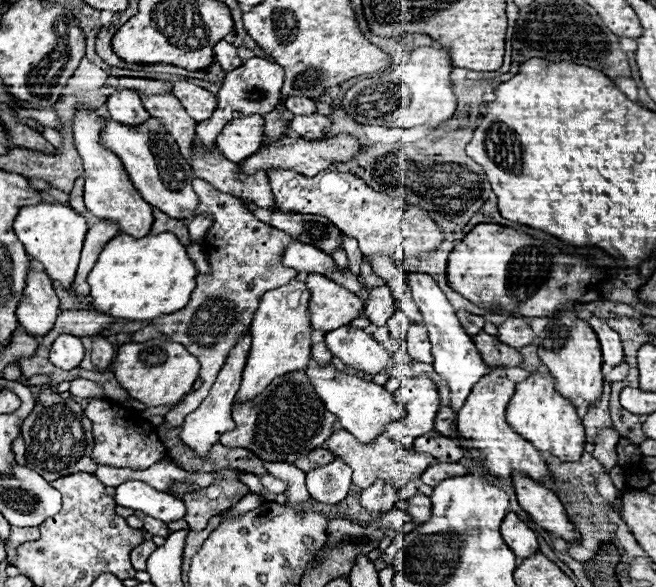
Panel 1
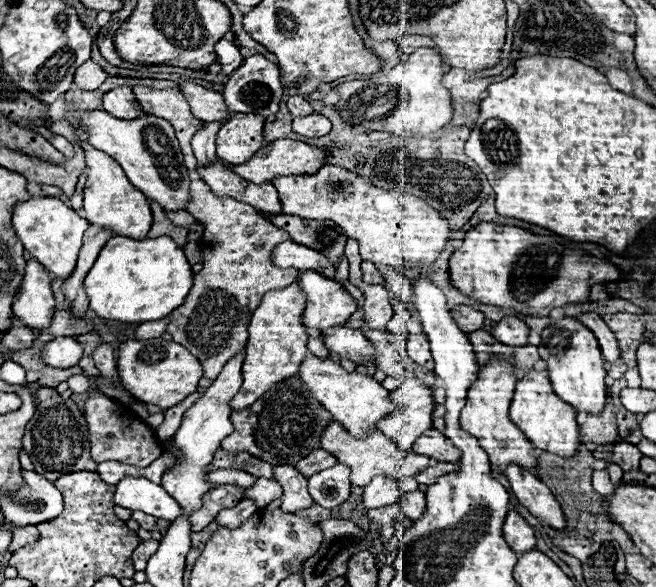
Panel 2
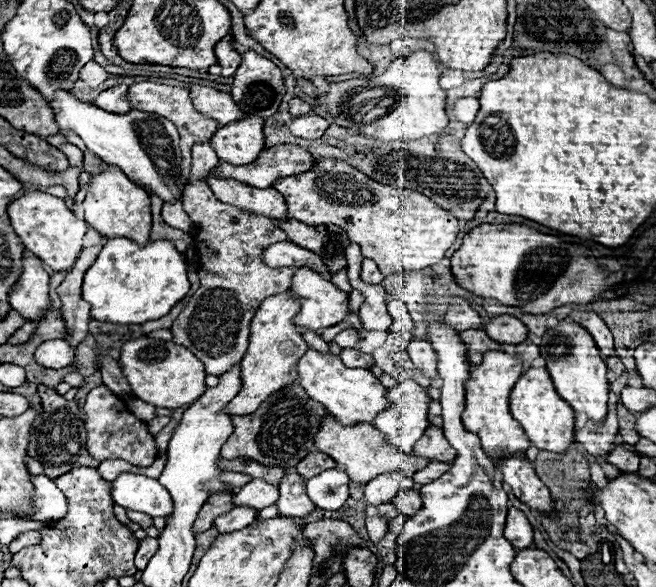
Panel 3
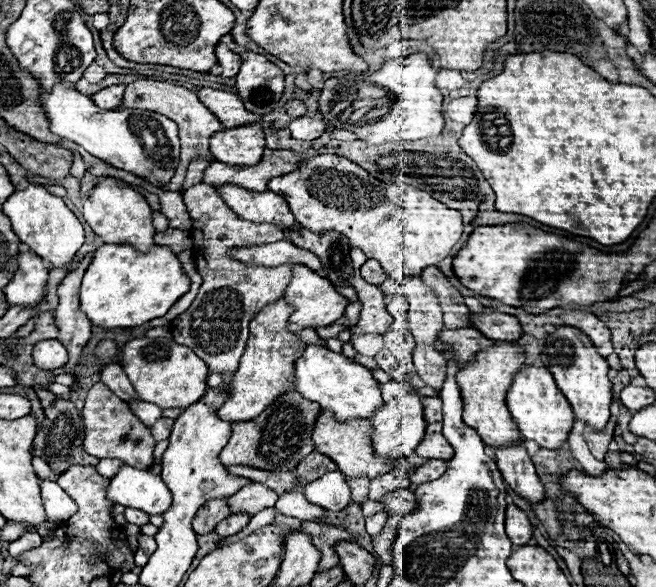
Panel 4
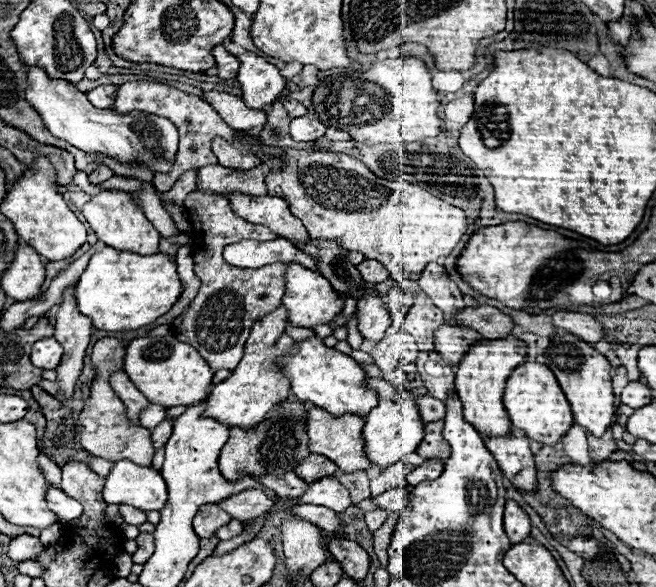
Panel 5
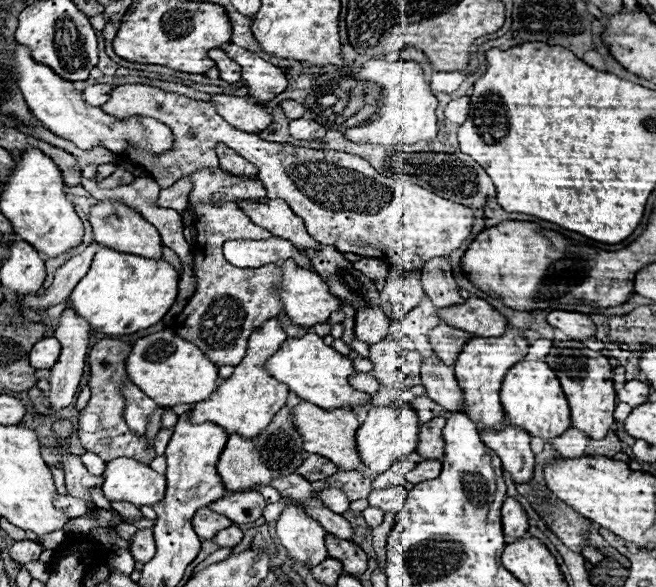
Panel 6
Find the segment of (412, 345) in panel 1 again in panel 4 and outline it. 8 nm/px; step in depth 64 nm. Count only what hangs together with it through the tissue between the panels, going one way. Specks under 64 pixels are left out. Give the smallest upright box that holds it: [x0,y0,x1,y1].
[414,344,446,392]

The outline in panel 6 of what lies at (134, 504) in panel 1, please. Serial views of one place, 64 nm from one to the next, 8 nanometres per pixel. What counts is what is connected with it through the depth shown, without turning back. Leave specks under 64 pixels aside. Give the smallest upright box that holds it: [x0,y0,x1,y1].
[102,458,166,506]

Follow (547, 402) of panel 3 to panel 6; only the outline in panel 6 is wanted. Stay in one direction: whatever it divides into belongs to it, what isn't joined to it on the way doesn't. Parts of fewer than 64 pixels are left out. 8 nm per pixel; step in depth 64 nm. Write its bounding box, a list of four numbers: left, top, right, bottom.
[500,360,570,440]

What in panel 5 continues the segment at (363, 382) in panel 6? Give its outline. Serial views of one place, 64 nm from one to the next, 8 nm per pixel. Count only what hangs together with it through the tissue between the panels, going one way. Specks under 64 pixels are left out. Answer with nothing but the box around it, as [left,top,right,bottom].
[362,378,424,470]

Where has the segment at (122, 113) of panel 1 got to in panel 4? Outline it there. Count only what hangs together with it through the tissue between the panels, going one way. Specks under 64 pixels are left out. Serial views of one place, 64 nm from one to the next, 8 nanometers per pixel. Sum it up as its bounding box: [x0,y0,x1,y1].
[92,84,124,110]

